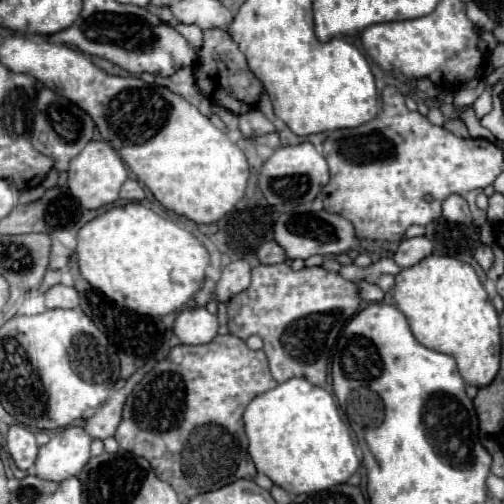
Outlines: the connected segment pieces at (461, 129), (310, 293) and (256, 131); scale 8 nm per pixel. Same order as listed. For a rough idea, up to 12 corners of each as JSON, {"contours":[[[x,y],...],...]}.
{"contours":[[[461,119],[445,121],[445,129],[457,137],[469,137]],[[257,265],[229,333],[263,339],[277,383],[327,379],[359,285]],[[259,109],[239,115],[245,137],[277,131]]]}

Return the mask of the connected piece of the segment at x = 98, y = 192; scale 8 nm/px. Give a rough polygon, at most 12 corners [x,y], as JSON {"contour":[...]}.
{"contour":[[89,141],[67,185],[85,209],[119,199],[127,167],[109,141]]}

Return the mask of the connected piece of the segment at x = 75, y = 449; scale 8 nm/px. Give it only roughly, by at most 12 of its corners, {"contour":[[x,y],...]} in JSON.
{"contour":[[81,427],[39,447],[35,475],[55,483],[79,475],[91,459]]}

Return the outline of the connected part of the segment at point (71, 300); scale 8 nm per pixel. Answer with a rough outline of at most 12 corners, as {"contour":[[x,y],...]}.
{"contour":[[55,285],[45,293],[47,307],[73,309],[79,293],[67,285]]}

